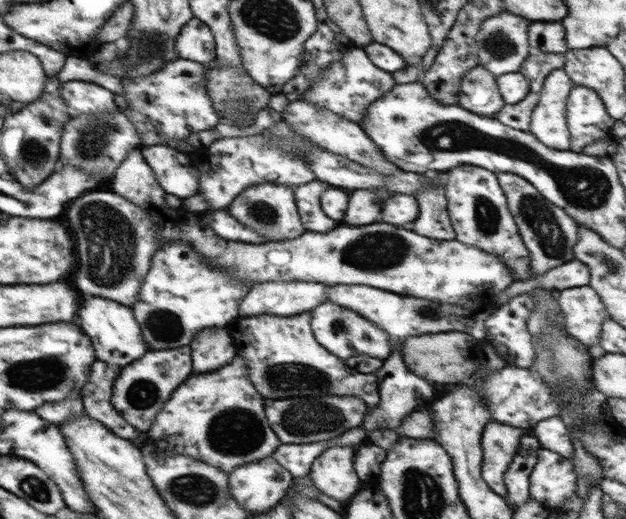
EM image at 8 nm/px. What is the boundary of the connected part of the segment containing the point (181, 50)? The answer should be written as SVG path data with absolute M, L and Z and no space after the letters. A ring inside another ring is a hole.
M191 18L177 37L179 58L203 65L216 59L216 41L211 28L200 19Z

